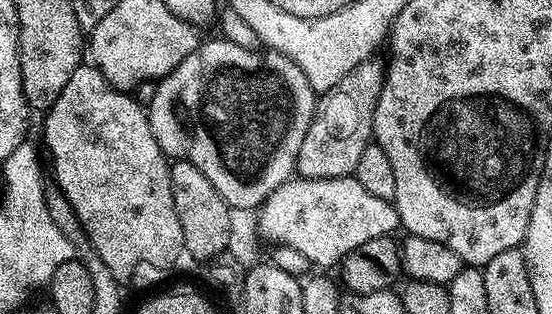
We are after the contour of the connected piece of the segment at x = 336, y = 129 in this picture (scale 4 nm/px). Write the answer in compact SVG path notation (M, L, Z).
M370 58L359 62L347 78L335 82L317 101L317 111L303 146L299 146L296 175L311 180L330 180L336 176L352 176L359 166L359 157L373 140L373 119L379 94L383 90L386 65Z

